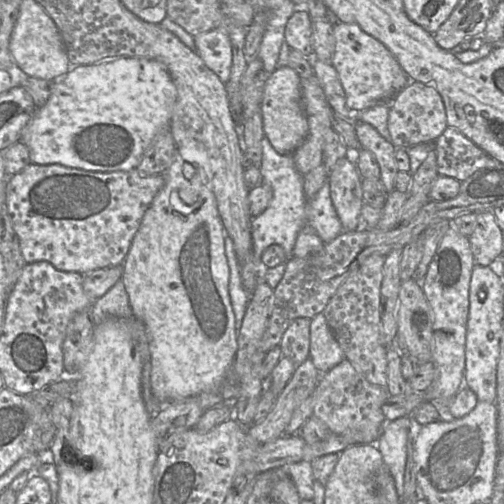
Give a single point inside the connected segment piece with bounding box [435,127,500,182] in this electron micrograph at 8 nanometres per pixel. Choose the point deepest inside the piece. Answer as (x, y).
(458, 157)

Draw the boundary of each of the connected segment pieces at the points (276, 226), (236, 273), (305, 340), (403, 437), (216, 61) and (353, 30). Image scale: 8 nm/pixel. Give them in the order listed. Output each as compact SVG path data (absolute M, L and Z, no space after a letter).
M266 136L263 137L261 143L260 171L263 182L272 188L273 197L265 211L252 218L253 257L261 262L264 250L272 244L278 244L291 258L298 234L305 226L311 227L324 243L338 237L343 232L343 227L331 199L329 177L315 196L308 199L304 193L304 176L298 172L292 155L282 155L276 152Z
M225 234L225 253L230 269L229 295L235 315L237 333L240 329L250 300L249 293L242 285L240 263L231 237Z
M309 318L294 319L280 342L282 356L289 358L296 365L300 365L309 358L310 325Z
M404 416L387 421L376 441L386 466L395 481L398 496L404 493L404 473L407 461L407 439L412 426L412 417Z
M214 29L194 36L195 50L206 66L225 84L231 74L232 46L224 29Z
M337 22L333 32L335 50L331 64L338 73L350 110L363 111L378 104L390 104L411 81L393 54L357 24Z

